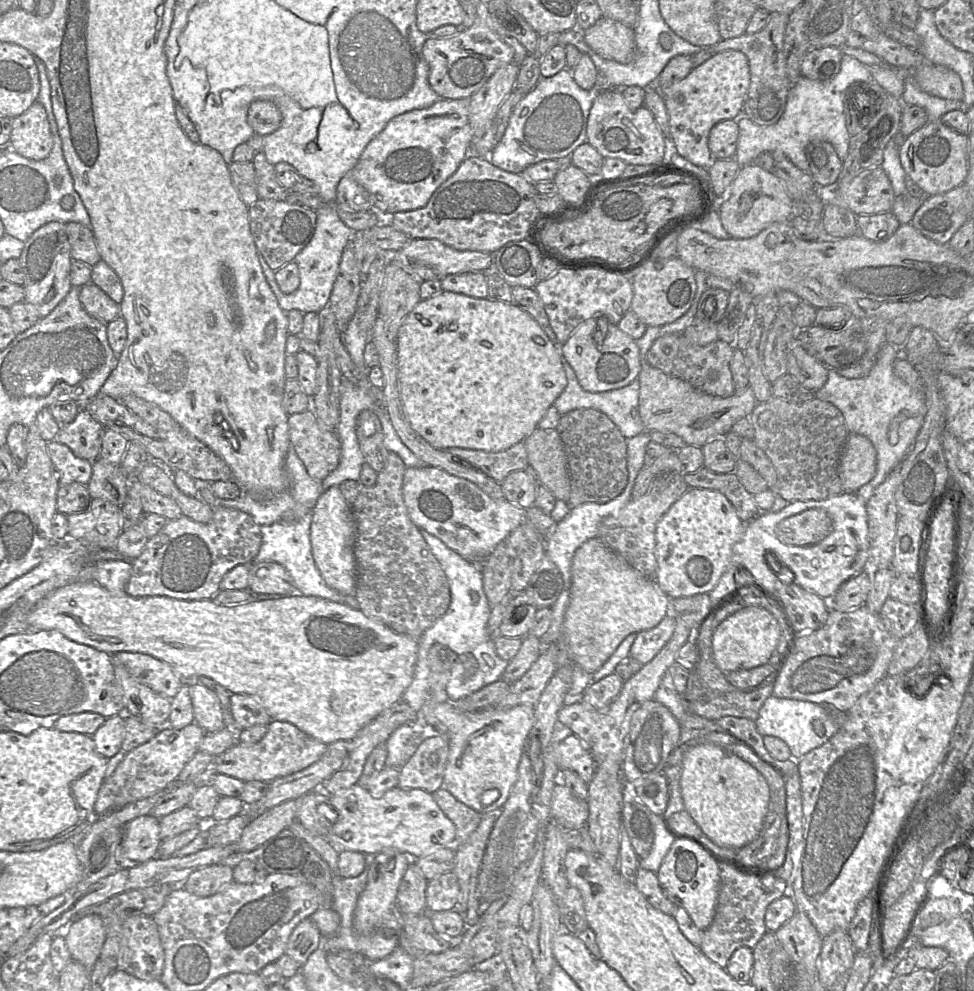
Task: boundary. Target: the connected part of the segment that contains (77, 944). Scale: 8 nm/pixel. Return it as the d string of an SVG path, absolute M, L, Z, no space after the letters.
M87 915L69 924L64 932L66 946L73 960L89 971L98 960L107 932L101 917Z

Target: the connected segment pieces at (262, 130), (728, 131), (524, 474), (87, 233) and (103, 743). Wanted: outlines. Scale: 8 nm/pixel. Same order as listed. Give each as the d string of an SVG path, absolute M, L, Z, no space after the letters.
M255 100L248 108L247 123L255 134L260 136L266 136L276 131L280 127L281 121L281 111L271 100Z
M724 120L715 124L708 136L708 147L714 159L734 158L739 137L736 120Z
M531 469L516 470L509 473L501 482L504 498L511 504L529 508L534 505L536 499L537 482L531 475Z
M79 222L66 223L66 233L71 245L71 257L92 267L101 259L92 231Z
M115 715L107 718L98 730L91 736L96 750L107 759L116 755L122 746L125 736L126 715Z

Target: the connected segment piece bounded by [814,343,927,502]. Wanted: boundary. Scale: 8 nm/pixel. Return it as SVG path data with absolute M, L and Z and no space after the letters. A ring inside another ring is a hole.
M885 343L869 374L858 379L847 379L834 369L829 369L826 383L814 393L815 398L829 402L839 409L849 433L867 437L876 450L875 475L856 492L866 502L888 474L906 457L927 412L921 391L898 378L893 371L893 362L898 358L905 359L904 351L905 345L899 348ZM892 428L898 433L898 440L895 444L891 444L888 440L888 431Z

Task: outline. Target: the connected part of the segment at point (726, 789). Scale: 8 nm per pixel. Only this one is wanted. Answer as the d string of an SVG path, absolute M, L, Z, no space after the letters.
M713 744L690 747L683 754L680 789L685 810L715 844L741 848L760 833L768 811L769 786L746 761Z

